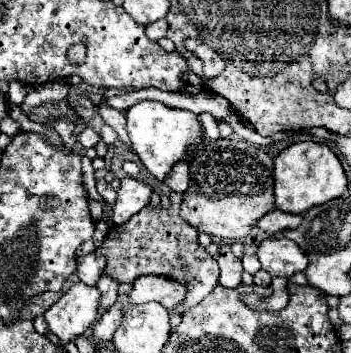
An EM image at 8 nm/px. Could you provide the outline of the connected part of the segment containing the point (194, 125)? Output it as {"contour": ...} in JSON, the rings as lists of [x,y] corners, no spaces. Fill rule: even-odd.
{"contour":[[[141,101],[129,107],[127,131],[133,143],[133,151],[157,181],[165,181],[175,163],[189,159],[189,147],[197,147],[203,143],[203,127],[197,115],[193,115],[191,111],[167,107],[159,101]]]}

